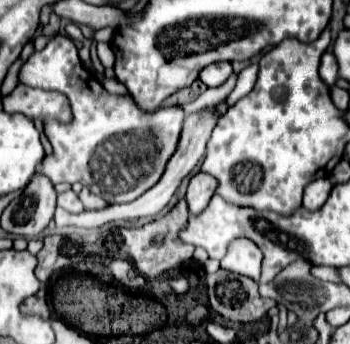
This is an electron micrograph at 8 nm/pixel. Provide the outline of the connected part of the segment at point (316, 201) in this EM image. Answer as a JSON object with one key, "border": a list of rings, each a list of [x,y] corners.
{"border":[[[315,179],[311,185],[305,187],[303,207],[305,207],[305,209],[311,209],[311,211],[313,211],[313,209],[319,209],[319,207],[325,203],[331,187],[333,187],[333,183],[331,183],[329,179]]]}

